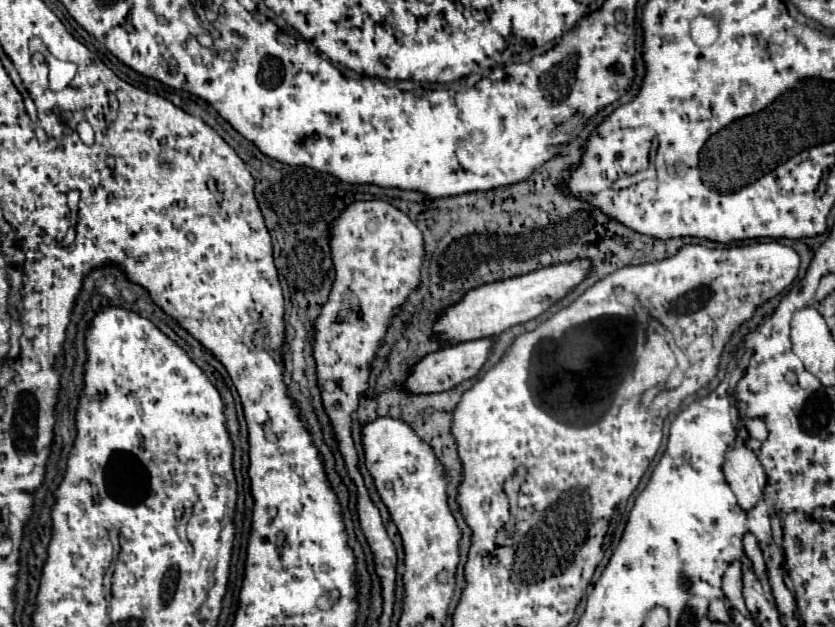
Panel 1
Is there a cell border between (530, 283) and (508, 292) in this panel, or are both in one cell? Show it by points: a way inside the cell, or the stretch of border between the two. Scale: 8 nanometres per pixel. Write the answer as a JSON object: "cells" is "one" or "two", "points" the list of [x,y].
{"cells":"one","points":[[519,287]]}

